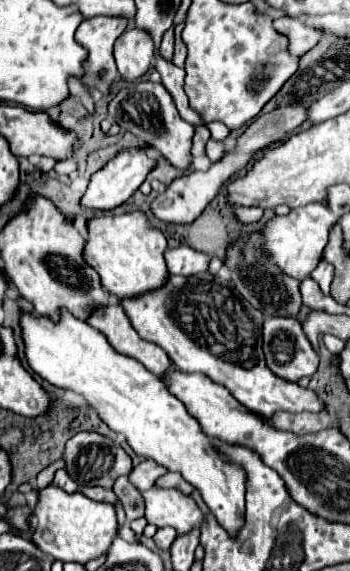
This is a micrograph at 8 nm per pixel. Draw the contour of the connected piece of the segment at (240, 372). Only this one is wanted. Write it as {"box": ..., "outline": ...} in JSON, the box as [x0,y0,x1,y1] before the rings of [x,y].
{"box":[120,272,326,420],"outline":[[[210,272],[194,274],[190,278],[182,276],[170,276],[168,286],[162,290],[144,294],[142,298],[122,300],[120,302],[136,328],[136,332],[148,340],[158,344],[166,350],[170,360],[182,370],[182,372],[202,372],[212,382],[226,386],[232,396],[242,402],[252,412],[260,414],[266,420],[272,420],[276,412],[322,412],[326,410],[324,402],[318,398],[316,392],[298,386],[296,382],[288,382],[284,378],[278,378],[272,374],[266,366],[264,354],[262,354],[262,312],[250,306],[250,302],[236,290],[236,286],[230,280],[222,280],[220,276],[212,276]]]}

